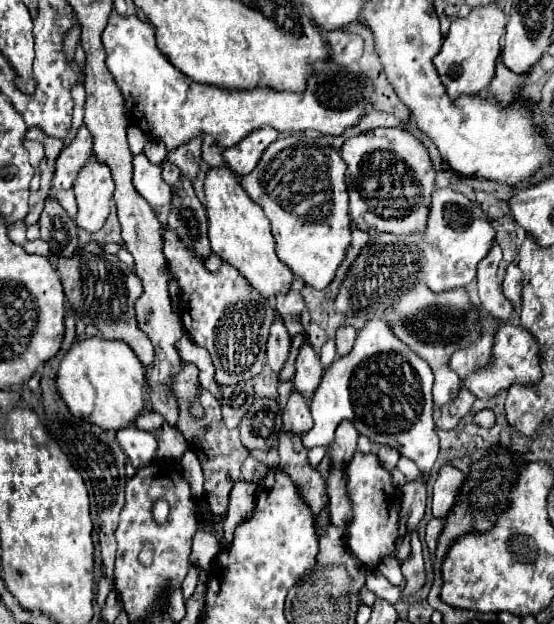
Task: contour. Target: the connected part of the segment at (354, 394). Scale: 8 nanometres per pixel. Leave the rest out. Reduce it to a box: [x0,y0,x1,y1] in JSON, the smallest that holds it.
[303,319,439,473]

